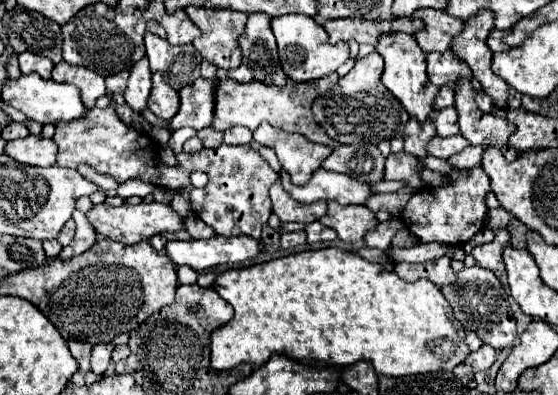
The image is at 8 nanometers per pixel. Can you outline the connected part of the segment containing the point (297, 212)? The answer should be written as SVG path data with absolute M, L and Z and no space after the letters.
M277 180L271 186L271 202L273 202L273 212L279 216L281 222L309 224L309 222L319 220L327 212L327 202L323 202L323 200L317 202L317 214L313 212L313 206L311 204L301 204L297 200L293 200L287 194L287 190L283 188L281 180Z

